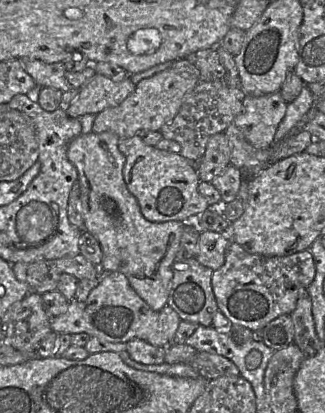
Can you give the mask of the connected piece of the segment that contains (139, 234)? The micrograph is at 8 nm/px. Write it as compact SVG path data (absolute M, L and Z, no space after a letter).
M111 132L81 133L67 147L67 157L76 167L80 189L81 215L84 231L89 231L100 243L103 257L100 269L103 273L120 272L126 276L134 291L154 311L167 305L174 274L174 263L184 228L184 222L151 222L144 218L137 199L127 189L123 168L126 158L118 148L119 137Z

